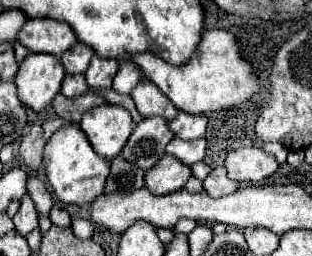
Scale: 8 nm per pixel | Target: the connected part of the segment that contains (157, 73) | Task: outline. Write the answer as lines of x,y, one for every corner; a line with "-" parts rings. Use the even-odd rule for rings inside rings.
206,30
202,44
190,62
182,66
172,66
154,54
142,54
130,58
140,66
142,74
154,82
172,104
188,114
210,114
224,108
232,108
248,102
254,94
262,90
262,84
252,70
252,64
240,56
240,44
228,30

